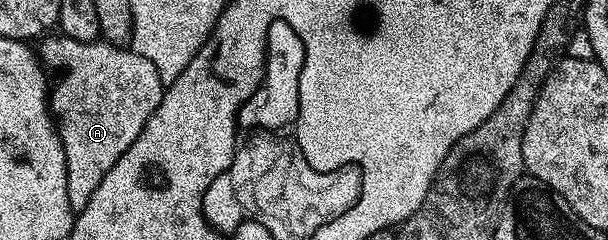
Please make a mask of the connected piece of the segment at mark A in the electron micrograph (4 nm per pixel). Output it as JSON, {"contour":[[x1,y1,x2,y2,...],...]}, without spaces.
{"contour":[[61,35,47,36,42,43,36,49,39,58,47,66,62,65,66,72,55,85,53,82,48,108,64,147,68,203,77,211,88,203,92,191,100,187,100,179,116,167,116,159,136,143,140,131,144,131,144,123,160,107,164,83,156,67,130,47,111,45,105,39,77,41]]}

